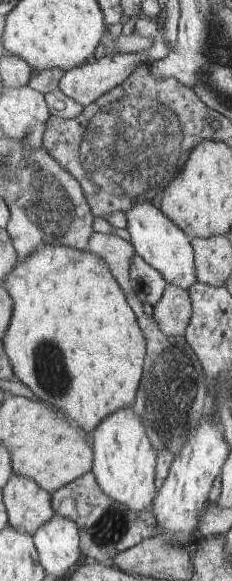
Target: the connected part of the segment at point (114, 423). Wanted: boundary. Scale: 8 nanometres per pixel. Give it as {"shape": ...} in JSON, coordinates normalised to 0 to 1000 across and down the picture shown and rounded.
{"shape":[[[578,701],[504,706],[457,718],[397,744],[409,793],[401,814],[422,833],[491,862],[517,862],[569,878],[638,876],[677,855],[677,780],[608,716]]]}

